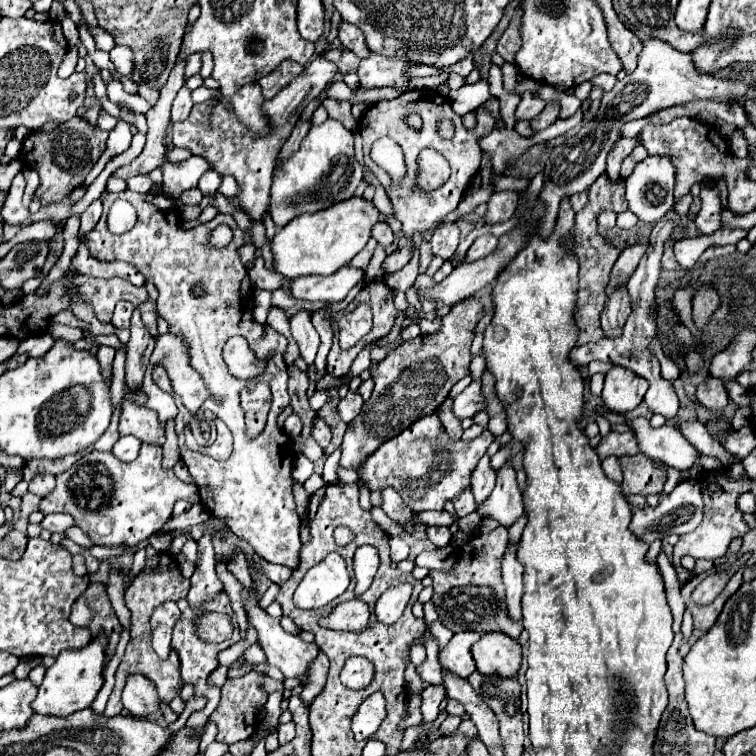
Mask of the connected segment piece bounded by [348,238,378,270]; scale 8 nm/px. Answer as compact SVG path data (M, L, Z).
M370 238L368 240L368 244L364 246L364 250L362 252L358 252L350 262L348 262L348 266L352 266L352 268L360 268L360 270L364 270L366 266L368 266L368 262L370 262L370 258L372 258L372 252L374 252L374 248L378 246L378 242L374 240L374 238Z

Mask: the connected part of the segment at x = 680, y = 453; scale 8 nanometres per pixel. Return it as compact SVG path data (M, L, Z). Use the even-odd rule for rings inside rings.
M626 418L626 424L632 428L640 454L646 458L660 460L676 470L688 470L694 466L698 452L692 450L692 444L688 444L688 440L684 440L680 430L672 424L650 428L646 418Z

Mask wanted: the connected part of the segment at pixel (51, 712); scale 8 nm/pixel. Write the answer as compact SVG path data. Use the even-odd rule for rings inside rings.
M98 636L80 650L60 652L56 662L46 670L42 684L38 686L38 696L32 702L32 710L42 716L70 716L72 712L90 708L90 704L94 702L96 694L104 684L102 662L106 640L108 640L106 636Z

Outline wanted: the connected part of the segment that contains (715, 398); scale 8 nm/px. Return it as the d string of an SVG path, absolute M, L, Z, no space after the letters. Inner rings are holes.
M708 378L696 388L696 398L702 406L706 406L712 412L722 412L728 404L728 390L722 380Z

